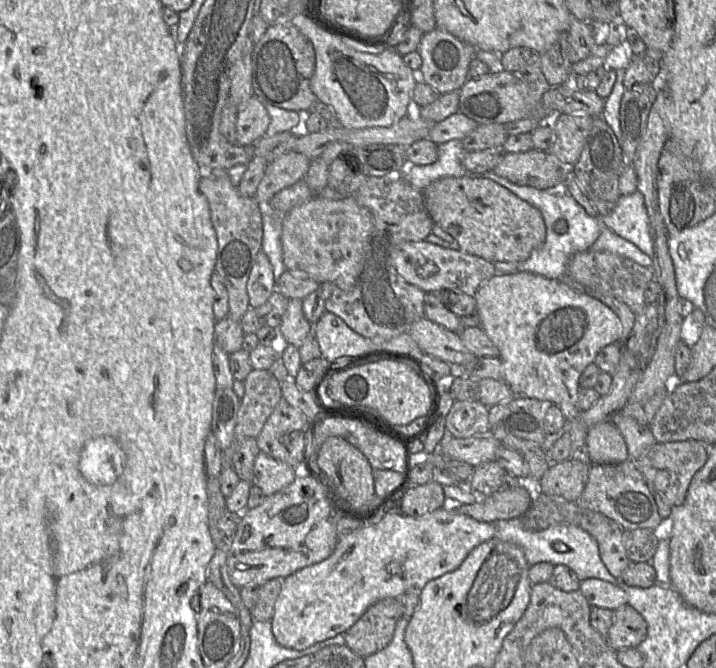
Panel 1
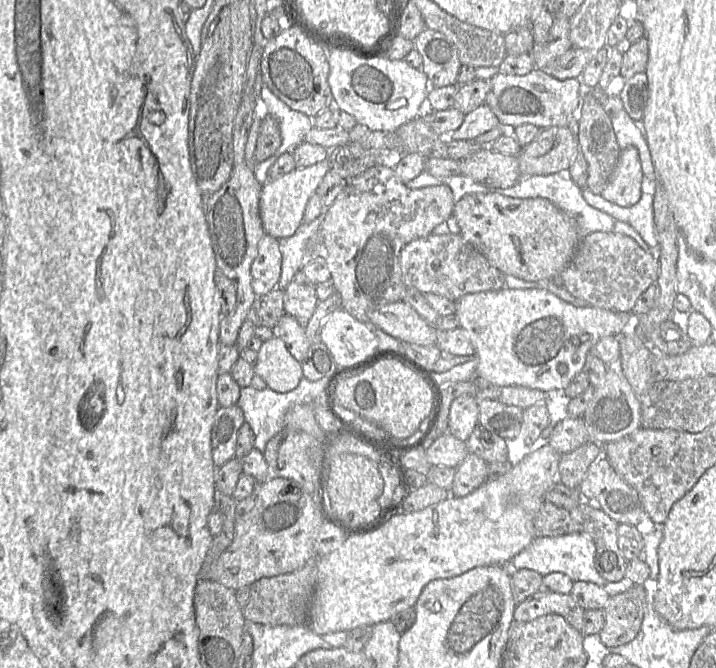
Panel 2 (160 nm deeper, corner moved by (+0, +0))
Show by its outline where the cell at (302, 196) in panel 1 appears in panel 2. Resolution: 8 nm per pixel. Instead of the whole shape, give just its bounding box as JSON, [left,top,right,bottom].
[278,214,323,290]

